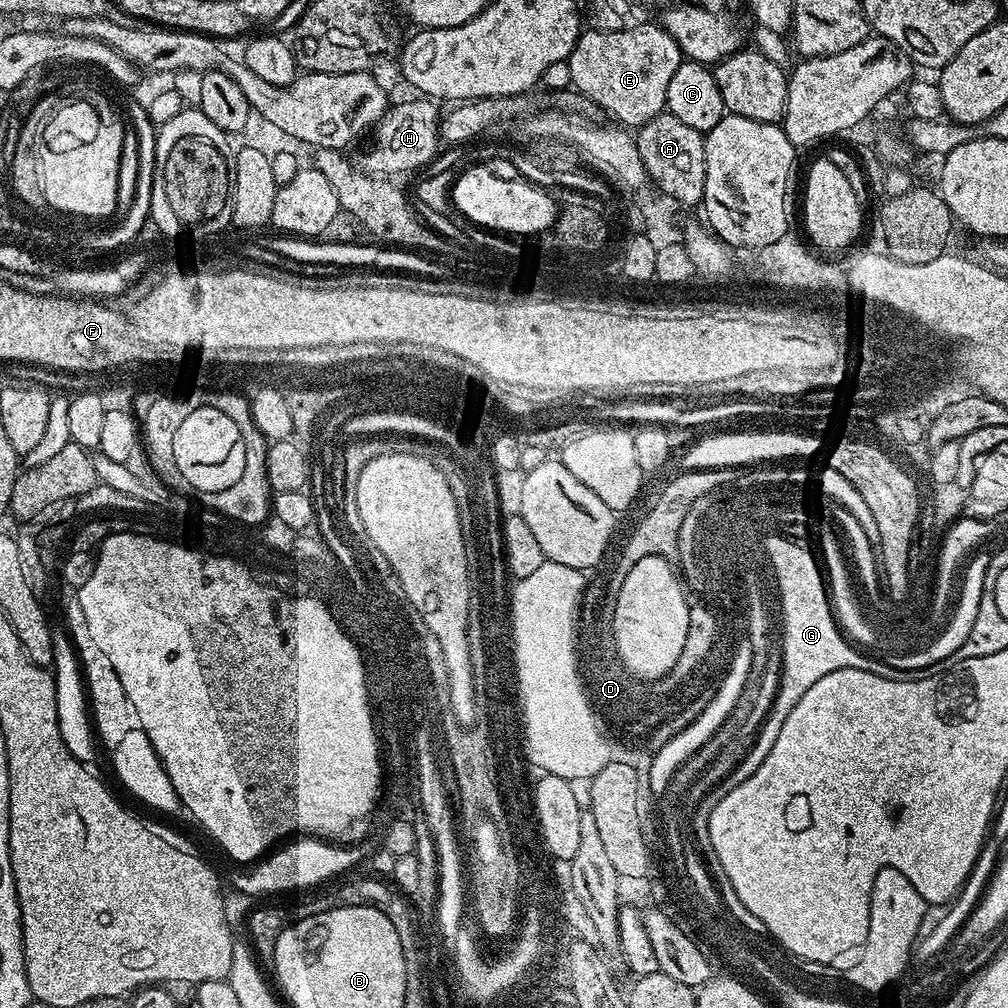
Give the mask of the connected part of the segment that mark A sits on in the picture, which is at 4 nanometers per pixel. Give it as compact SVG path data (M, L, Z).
M667 110L650 118L650 122L646 122L635 133L638 154L642 158L642 166L648 172L648 180L677 205L685 204L692 208L703 201L706 186L704 137L705 133L694 130L694 126L686 126L686 122L674 118L674 114Z

